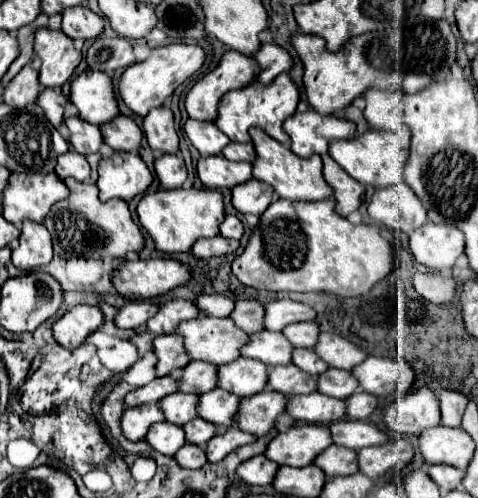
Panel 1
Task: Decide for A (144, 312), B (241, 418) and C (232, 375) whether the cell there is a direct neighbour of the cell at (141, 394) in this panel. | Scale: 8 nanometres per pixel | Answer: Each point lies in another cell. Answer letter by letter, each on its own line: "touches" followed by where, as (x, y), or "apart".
A: apart
B: apart
C: apart

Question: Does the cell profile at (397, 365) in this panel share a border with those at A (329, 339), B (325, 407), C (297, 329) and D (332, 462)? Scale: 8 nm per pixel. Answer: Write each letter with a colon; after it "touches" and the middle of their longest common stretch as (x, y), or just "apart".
A: touches (360, 363)
B: apart
C: apart
D: apart

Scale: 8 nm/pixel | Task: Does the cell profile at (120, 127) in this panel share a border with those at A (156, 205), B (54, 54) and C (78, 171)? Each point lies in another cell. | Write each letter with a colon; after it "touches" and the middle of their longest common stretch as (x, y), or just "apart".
A: apart
B: apart
C: apart

